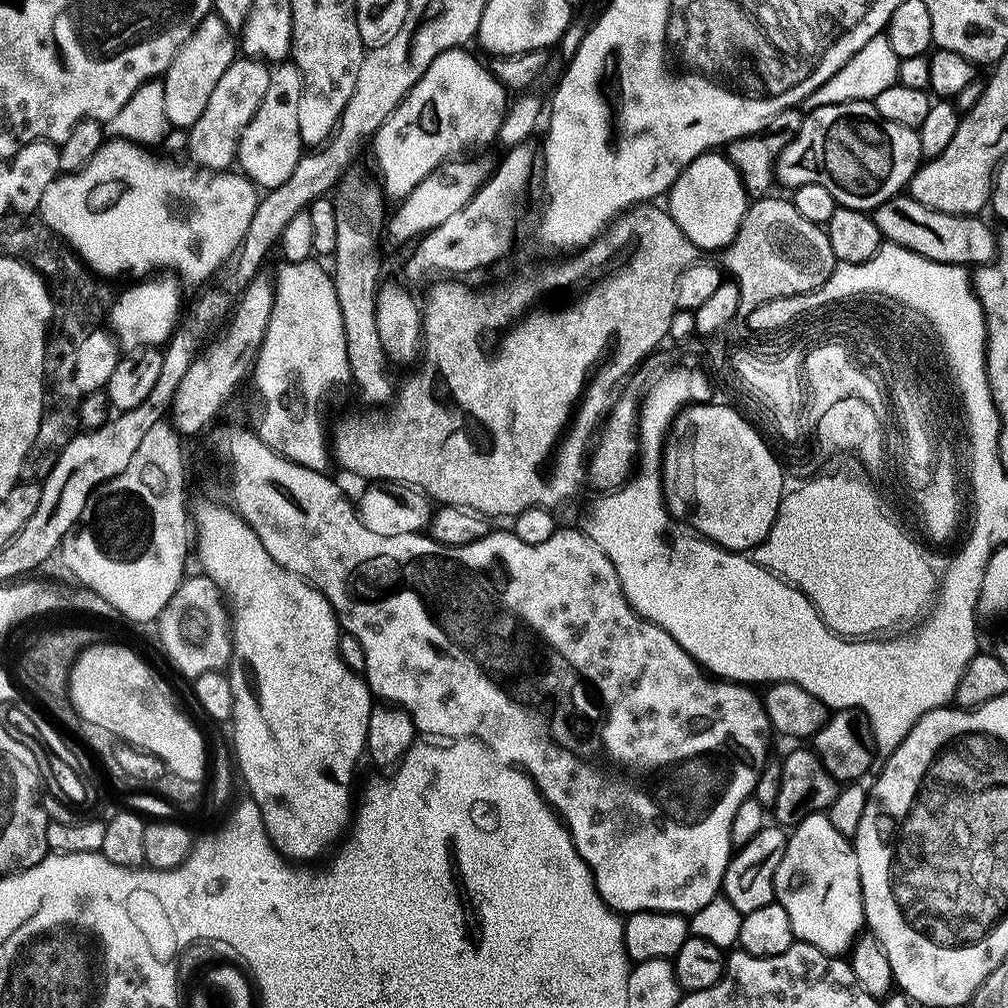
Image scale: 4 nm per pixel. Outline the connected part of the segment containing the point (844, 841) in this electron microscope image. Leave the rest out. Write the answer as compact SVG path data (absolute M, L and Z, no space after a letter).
M808 814L791 829L786 846L786 858L778 866L776 875L776 903L790 914L790 926L797 941L822 950L828 956L837 958L851 953L858 937L865 931L864 891L862 874L858 866L858 854L851 839L834 830L826 814Z

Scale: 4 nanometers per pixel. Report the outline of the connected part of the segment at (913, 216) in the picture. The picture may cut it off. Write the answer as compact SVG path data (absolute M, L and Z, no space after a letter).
M901 194L892 200L889 204L883 204L877 208L874 213L874 219L877 226L884 224L882 228L888 228L892 236L896 236L892 242L895 247L909 248L914 254L926 258L930 262L939 264L958 264L961 266L987 266L997 259L998 256L998 236L992 233L986 225L980 221L980 218L971 216L951 216L945 212L935 212L926 206L919 204L917 200L912 199L911 195Z

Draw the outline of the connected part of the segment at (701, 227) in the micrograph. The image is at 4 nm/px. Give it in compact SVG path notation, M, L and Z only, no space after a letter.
M720 152L704 153L688 167L668 195L668 213L699 251L725 251L736 240L750 199L737 167Z

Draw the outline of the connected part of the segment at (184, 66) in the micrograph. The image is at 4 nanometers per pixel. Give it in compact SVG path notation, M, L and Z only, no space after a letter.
M213 14L204 19L190 42L186 42L183 50L176 55L176 61L170 65L162 80L165 114L173 129L189 130L201 118L202 112L209 105L215 86L238 59L238 44L232 39L234 34Z

